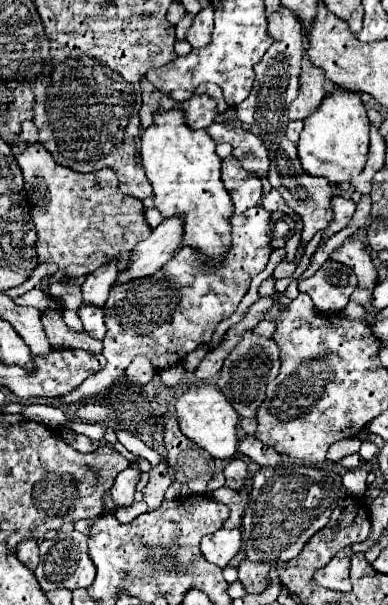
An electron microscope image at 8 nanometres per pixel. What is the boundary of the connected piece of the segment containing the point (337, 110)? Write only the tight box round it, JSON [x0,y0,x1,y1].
[298,89,370,183]

